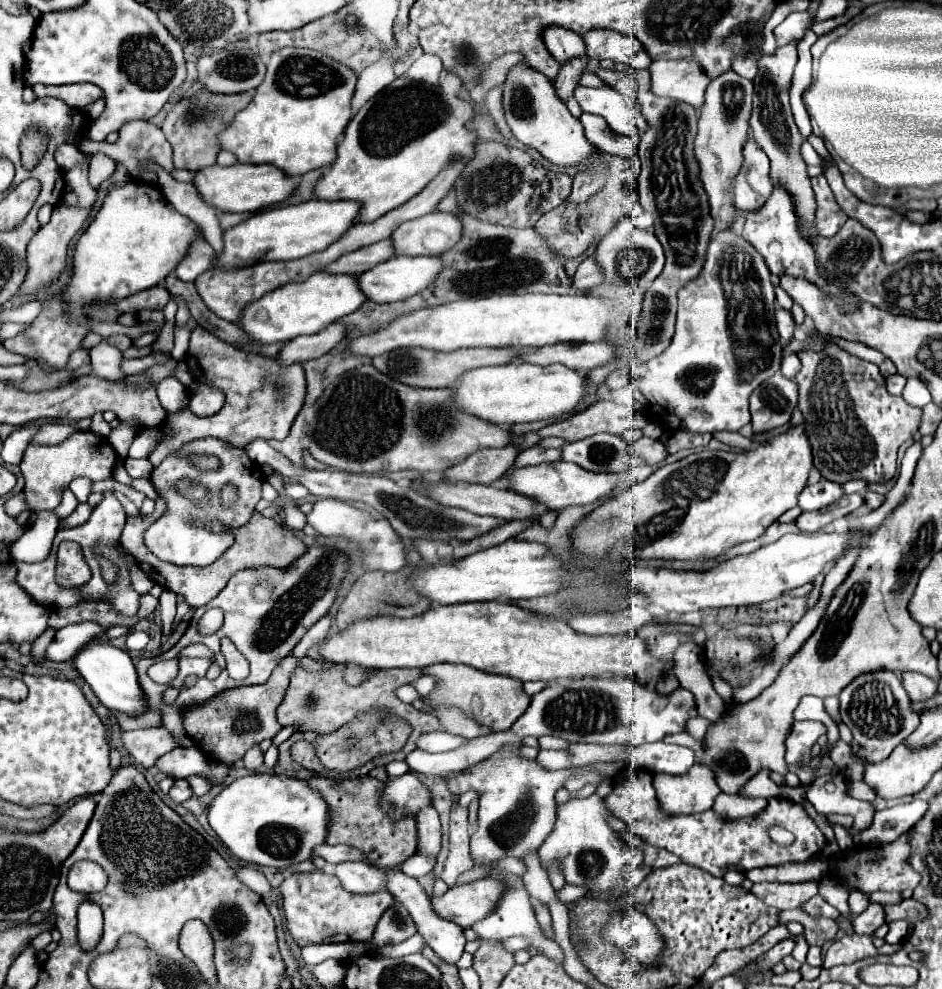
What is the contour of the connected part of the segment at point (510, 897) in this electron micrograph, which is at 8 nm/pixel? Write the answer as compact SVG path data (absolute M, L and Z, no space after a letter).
M506 873L498 875L498 879L506 881L506 883L510 885L510 889L506 891L506 897L502 897L502 903L498 903L498 909L496 909L494 913L490 913L486 919L482 919L482 921L478 921L478 923L472 925L472 929L474 929L476 935L478 935L478 939L504 941L504 939L508 939L508 937L524 937L524 939L528 939L530 945L536 947L542 955L550 957L550 959L552 959L554 963L558 963L558 965L564 965L564 951L560 949L560 945L558 945L556 941L550 941L550 939L544 937L544 933L542 933L542 929L540 929L540 925L538 925L538 921L536 921L536 917L534 917L534 909L532 909L532 905L530 905L530 897L528 897L528 893L526 893L526 889L524 889L524 885L522 885L522 879L516 877L516 875L506 875Z

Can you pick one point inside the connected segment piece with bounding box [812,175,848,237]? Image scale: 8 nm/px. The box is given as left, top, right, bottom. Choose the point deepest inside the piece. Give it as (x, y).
(829, 219)

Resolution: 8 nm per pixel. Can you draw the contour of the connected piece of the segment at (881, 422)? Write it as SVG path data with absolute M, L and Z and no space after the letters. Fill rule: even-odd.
M824 345L822 351L804 349L798 351L802 369L796 375L798 383L798 409L808 425L808 437L812 443L816 469L834 483L846 483L850 479L864 479L868 483L886 483L896 475L898 449L902 443L914 437L920 427L922 409L908 405L902 397L894 397L886 391L886 381L874 363L858 359L838 345Z

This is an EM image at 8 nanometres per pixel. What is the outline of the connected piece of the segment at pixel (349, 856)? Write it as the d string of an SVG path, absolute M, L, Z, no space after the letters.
M320 845L316 851L314 851L314 855L318 855L318 857L324 857L328 863L344 863L344 861L366 861L368 865L372 865L370 861L368 861L368 857L360 851L360 849L356 849L356 847L348 847L348 845Z

